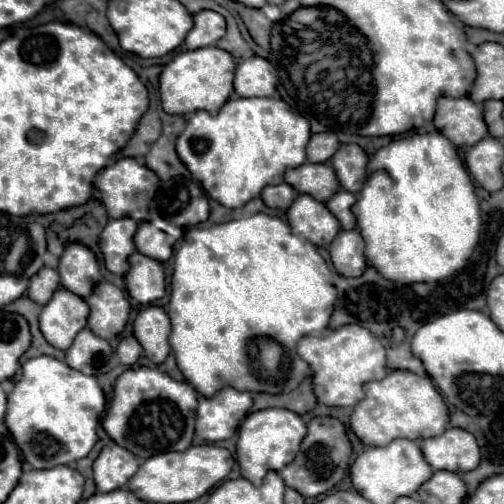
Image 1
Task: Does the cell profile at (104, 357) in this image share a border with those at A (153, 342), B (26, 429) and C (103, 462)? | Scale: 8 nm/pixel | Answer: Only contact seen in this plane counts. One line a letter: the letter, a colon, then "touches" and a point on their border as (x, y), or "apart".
A: apart
B: touches (79, 370)
C: apart

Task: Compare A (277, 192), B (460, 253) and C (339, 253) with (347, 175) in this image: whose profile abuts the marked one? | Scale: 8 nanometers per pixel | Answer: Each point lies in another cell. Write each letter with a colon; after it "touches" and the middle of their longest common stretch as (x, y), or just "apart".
A: apart
B: touches (363, 184)
C: apart

